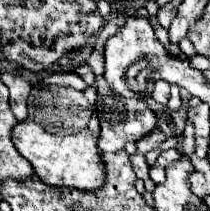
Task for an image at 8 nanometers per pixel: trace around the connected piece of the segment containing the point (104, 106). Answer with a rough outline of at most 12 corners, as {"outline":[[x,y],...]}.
{"outline":[[95,75],[101,151],[139,141],[157,119],[143,99],[119,97]]}

